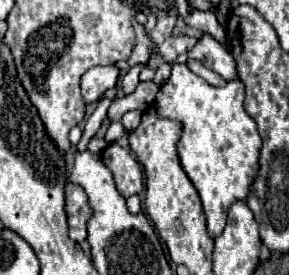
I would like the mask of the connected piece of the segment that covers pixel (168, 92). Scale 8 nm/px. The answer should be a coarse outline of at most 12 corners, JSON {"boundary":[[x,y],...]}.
{"boundary":[[174,64],[154,106],[208,232],[248,196],[260,136],[244,84]]}

